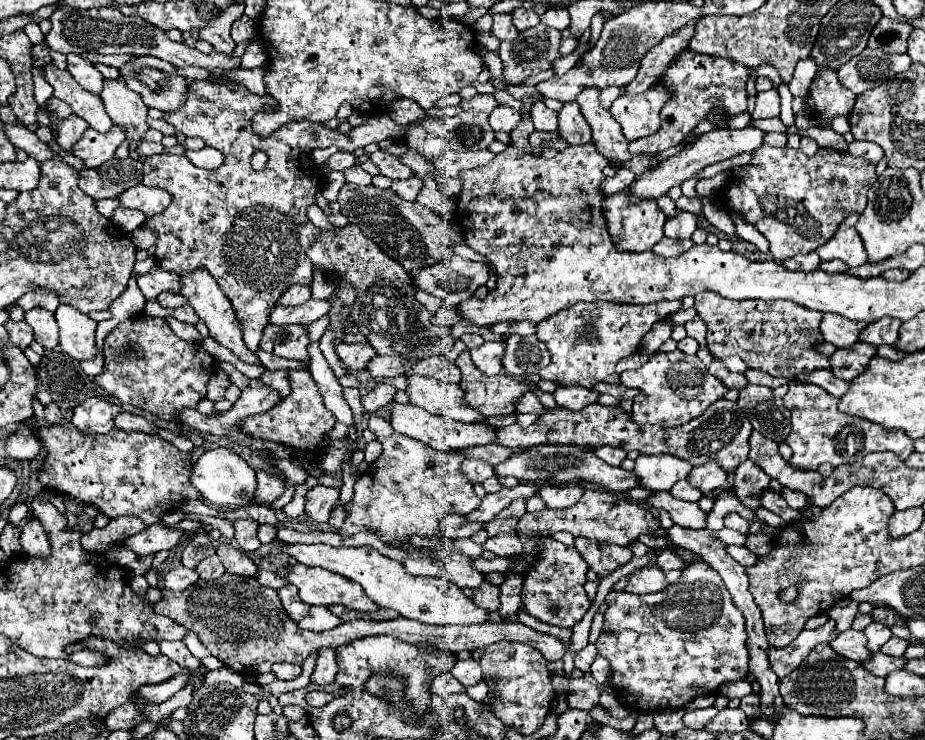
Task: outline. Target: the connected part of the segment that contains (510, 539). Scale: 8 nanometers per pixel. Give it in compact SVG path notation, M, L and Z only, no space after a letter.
M501 534L501 536L487 538L487 542L483 544L483 550L493 552L495 556L507 558L513 554L523 554L523 544L517 534Z

